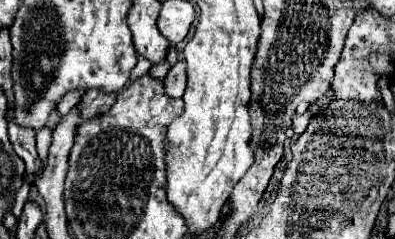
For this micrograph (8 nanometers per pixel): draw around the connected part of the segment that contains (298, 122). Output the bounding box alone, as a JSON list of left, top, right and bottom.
[292,111,310,135]

